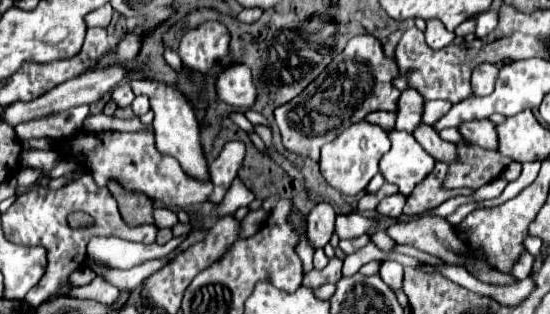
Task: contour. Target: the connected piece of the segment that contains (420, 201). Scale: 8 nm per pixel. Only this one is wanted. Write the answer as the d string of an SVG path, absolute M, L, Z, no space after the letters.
M437 161L433 173L429 173L429 177L425 177L413 189L413 193L407 197L403 213L411 217L423 215L425 211L439 207L443 201L447 201L451 197L473 193L471 189L445 189L443 181L445 181L447 173L449 173L449 165Z

